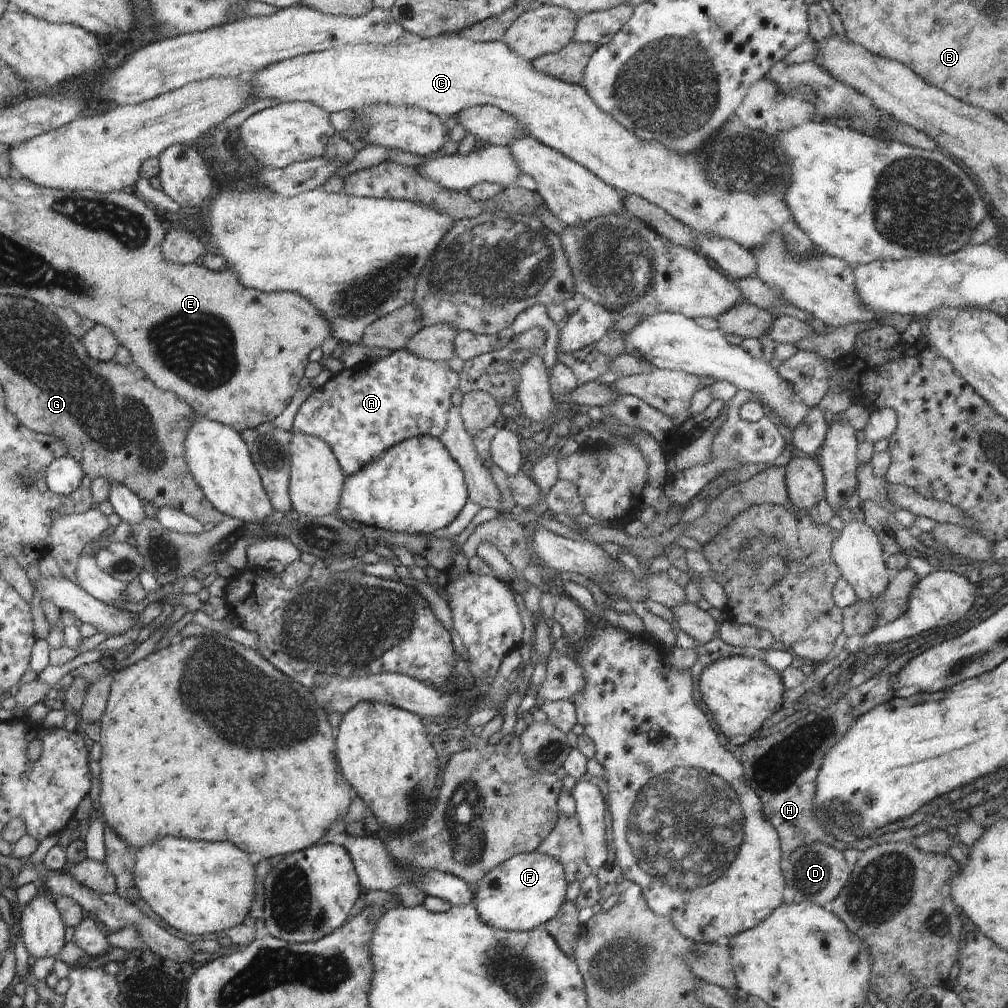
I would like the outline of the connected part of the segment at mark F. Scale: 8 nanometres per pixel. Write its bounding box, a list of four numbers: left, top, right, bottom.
[473,851,568,931]

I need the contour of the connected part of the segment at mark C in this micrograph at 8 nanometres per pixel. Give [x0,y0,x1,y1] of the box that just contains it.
[247,35,820,257]

